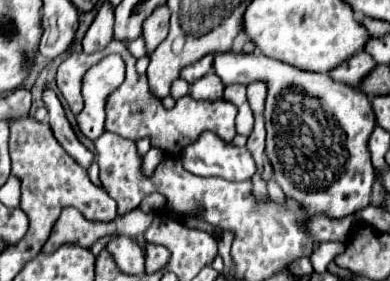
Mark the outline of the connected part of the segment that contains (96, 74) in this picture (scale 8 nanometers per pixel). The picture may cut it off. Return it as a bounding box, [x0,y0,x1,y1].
[77,54,125,140]

